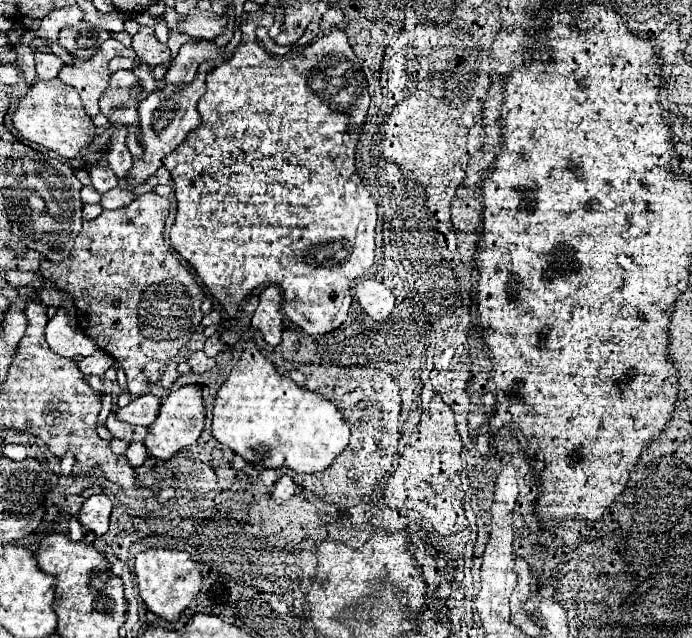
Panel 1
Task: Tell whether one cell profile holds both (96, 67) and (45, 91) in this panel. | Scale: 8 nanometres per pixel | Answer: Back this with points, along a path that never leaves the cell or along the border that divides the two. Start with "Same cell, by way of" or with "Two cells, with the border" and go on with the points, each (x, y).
Two cells, with the border (58, 77), (65, 84), (71, 85), (73, 88), (75, 88), (75, 90), (80, 94), (85, 112), (92, 119)

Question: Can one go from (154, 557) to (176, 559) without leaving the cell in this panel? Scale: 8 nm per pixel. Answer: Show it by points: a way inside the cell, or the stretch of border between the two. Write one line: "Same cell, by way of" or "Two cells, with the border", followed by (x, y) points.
Same cell, by way of (165, 558)

